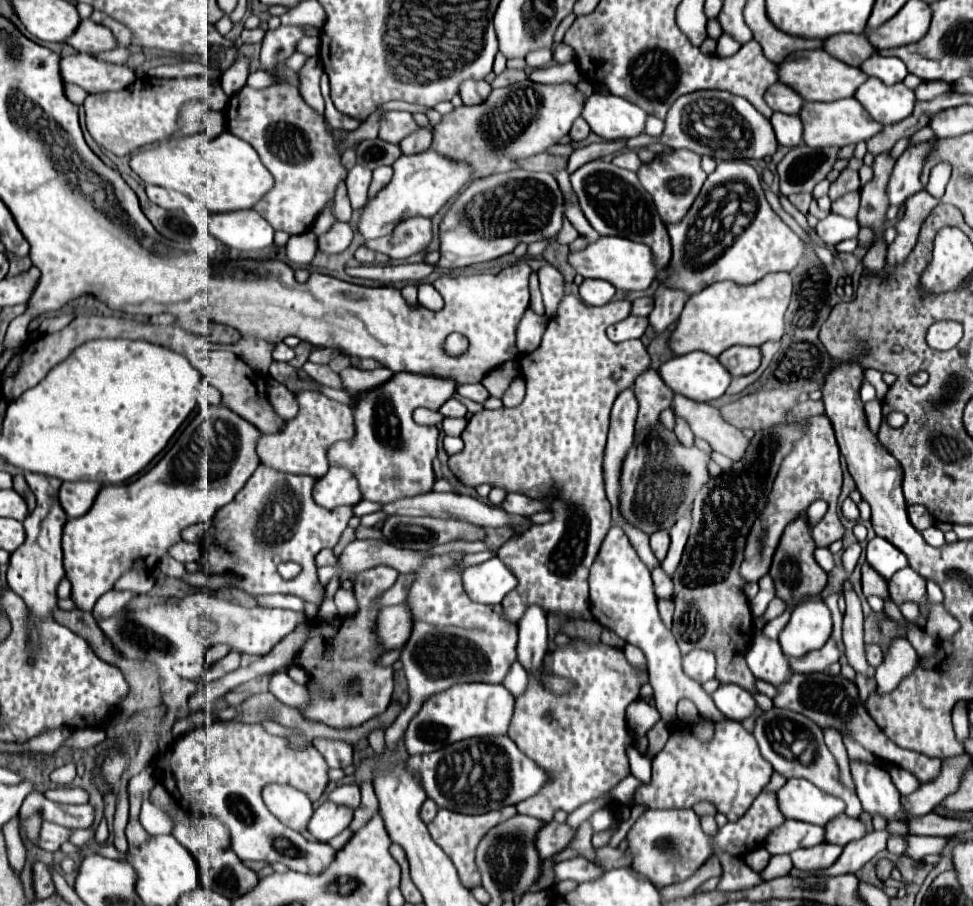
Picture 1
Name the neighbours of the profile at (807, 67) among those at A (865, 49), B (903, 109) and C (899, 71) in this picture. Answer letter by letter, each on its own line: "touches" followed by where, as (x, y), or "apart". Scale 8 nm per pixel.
A: touches (840, 59)
B: touches (859, 86)
C: touches (863, 71)

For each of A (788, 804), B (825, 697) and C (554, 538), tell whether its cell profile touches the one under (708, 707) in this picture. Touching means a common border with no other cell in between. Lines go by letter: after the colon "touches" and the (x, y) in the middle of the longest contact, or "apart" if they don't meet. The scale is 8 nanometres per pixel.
A: apart
B: apart
C: touches (591, 566)

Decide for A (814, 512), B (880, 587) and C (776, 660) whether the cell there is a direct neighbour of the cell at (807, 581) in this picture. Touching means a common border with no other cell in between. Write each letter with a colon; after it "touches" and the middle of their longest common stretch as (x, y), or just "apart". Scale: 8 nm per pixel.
A: touches (807, 520)
B: apart
C: apart

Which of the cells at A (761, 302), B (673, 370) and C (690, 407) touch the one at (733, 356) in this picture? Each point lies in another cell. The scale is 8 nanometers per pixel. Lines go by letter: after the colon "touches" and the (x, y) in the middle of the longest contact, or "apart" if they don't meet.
A: touches (737, 344)
B: touches (725, 366)
C: apart

